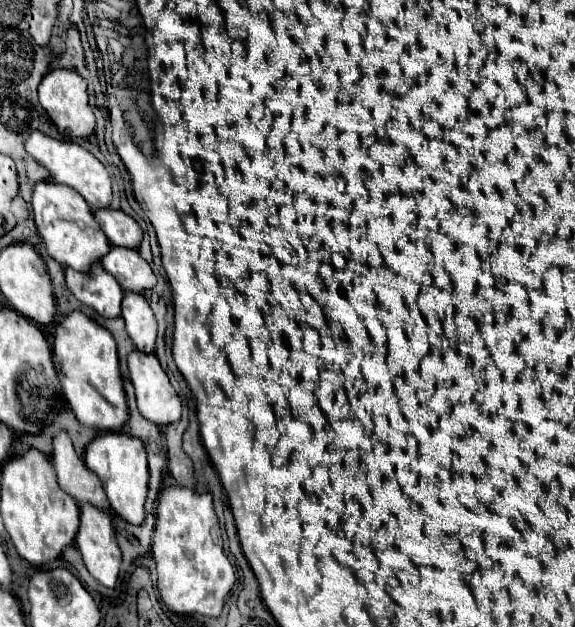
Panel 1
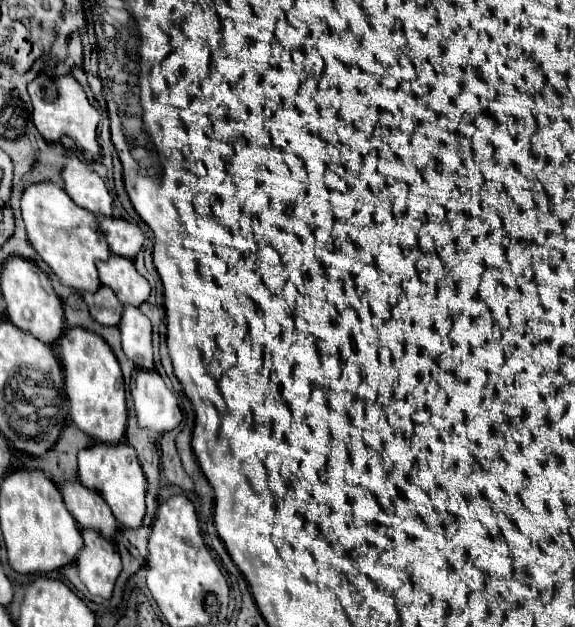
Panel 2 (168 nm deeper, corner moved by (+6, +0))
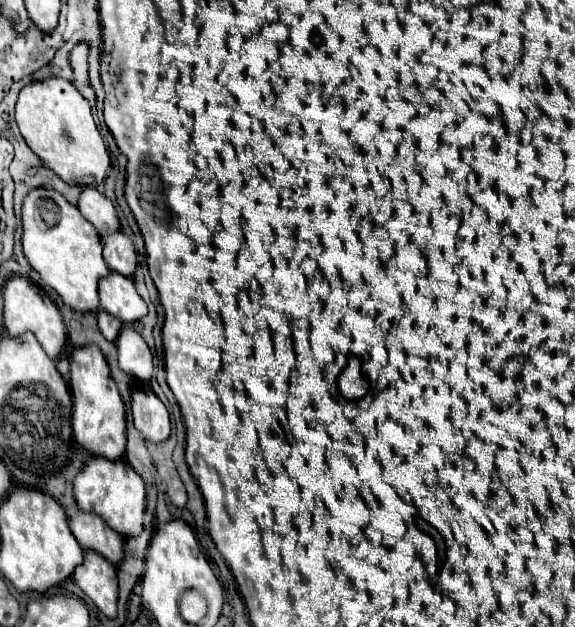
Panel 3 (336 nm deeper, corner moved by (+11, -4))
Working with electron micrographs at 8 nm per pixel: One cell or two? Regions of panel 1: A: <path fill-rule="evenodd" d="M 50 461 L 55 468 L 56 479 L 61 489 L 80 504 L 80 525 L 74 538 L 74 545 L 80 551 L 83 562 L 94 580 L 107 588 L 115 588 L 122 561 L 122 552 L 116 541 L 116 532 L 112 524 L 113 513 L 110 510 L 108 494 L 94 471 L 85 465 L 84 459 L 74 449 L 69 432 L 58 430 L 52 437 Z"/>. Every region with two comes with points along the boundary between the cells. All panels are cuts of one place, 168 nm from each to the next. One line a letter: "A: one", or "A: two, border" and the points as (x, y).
A: two, border (80, 504), (91, 503), (95, 507), (110, 512)

